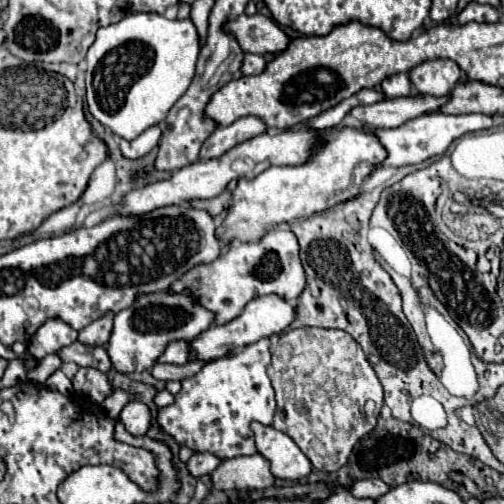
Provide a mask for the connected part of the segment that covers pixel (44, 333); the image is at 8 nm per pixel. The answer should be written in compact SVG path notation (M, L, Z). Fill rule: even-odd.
M47 320L39 332L33 334L33 338L27 344L27 352L35 358L43 358L47 354L55 354L63 346L69 346L77 340L77 332L67 326L61 320Z

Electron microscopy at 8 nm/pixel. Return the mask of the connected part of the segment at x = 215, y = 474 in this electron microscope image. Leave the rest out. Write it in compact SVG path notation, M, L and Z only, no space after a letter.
M261 454L253 456L237 456L223 460L211 472L213 490L229 490L229 488L267 488L275 484L275 478L269 470L269 460Z

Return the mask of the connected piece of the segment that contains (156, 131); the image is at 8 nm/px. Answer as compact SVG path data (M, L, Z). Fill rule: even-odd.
M151 126L149 130L145 130L143 134L139 134L135 140L121 140L121 152L125 158L141 158L145 154L149 154L149 150L153 146L157 146L161 138L161 128L159 126Z

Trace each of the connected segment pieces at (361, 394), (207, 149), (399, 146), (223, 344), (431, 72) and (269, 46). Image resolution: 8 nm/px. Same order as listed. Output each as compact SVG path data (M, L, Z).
M295 328L281 334L279 346L273 352L269 366L269 378L273 382L277 412L273 428L285 432L295 440L301 452L311 460L315 470L335 472L345 466L353 446L377 426L377 416L383 406L383 388L371 368L361 346L343 330L325 328Z
M243 116L229 126L217 126L215 132L207 138L207 142L201 148L201 160L219 158L233 146L237 146L245 140L251 140L259 134L265 134L265 132L267 132L267 126L257 116Z
M433 112L433 114L423 114L411 122L407 122L407 126L399 126L399 128L391 128L391 130L377 130L377 128L367 128L371 130L381 144L387 150L387 162L383 162L383 166L407 166L407 164L419 164L423 160L429 160L433 156L441 156L445 154L445 150L449 148L449 144L457 138L461 138L467 132L477 132L477 130L485 130L485 128L493 128L493 116L489 114L443 114L443 112Z
M269 294L269 296L259 296L255 300L251 300L243 314L237 316L235 320L227 322L225 326L211 326L209 330L201 332L197 338L189 340L189 352L201 360L201 362L213 362L215 358L223 358L225 354L229 354L231 350L235 348L241 348L241 346L249 346L249 344L255 344L259 342L261 338L269 338L273 334L279 334L283 332L295 318L295 310L293 306L289 306L283 298L275 296L275 294Z
M427 60L409 72L413 86L421 94L449 94L461 78L461 68L453 60Z
M241 14L235 22L227 22L227 32L235 34L241 48L251 54L279 54L291 42L279 24L263 14Z

